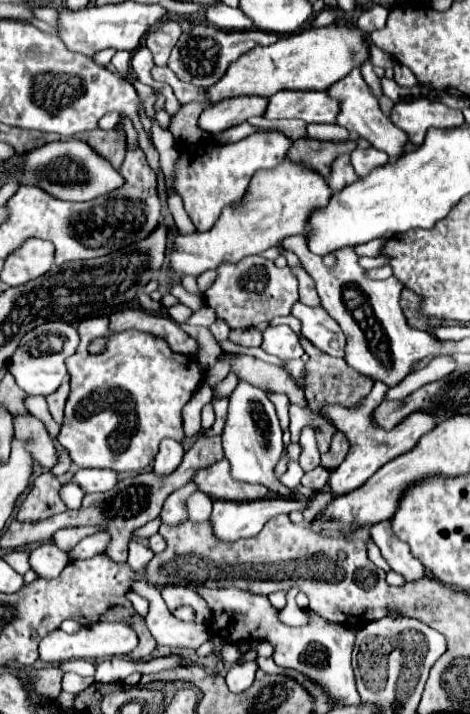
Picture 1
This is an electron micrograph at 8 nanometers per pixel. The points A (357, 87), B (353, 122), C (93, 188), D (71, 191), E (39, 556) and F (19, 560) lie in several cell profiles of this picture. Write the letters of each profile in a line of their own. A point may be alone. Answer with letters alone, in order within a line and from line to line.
A B
C D
E
F

